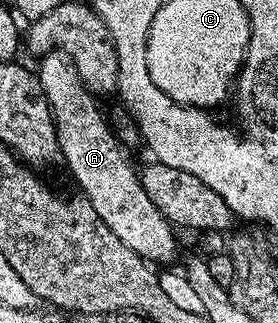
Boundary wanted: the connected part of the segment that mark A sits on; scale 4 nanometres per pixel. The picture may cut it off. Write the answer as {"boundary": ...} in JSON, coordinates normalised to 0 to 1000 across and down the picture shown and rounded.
{"boundary":[[[180,158],[144,186],[140,241],[162,307],[191,344],[205,390],[205,433],[219,452],[216,489],[234,492],[263,554],[281,567],[288,601],[356,659],[371,697],[457,759],[504,802],[540,817],[608,820],[637,789],[629,706],[543,635],[543,610],[507,570],[504,539],[450,495],[439,446],[399,381],[378,372],[353,310],[284,238],[255,176],[219,158]]]}

